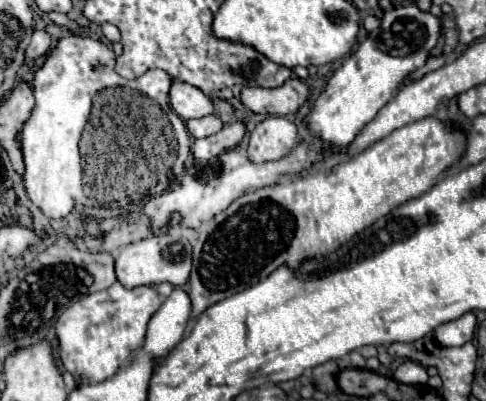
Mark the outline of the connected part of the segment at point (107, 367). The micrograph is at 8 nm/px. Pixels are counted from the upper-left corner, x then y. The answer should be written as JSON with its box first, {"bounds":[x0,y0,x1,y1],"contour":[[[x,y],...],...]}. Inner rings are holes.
{"bounds":[56,283,162,385],"contour":[[[120,283],[82,297],[76,301],[76,305],[70,305],[56,323],[60,357],[66,371],[70,371],[80,385],[110,379],[144,345],[146,325],[160,305],[162,297],[156,293],[156,289],[136,287],[130,291]]]}

